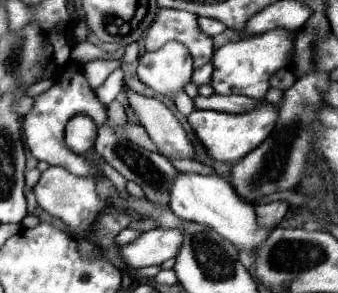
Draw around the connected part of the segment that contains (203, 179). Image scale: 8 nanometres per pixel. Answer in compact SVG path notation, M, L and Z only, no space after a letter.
M178 172L176 182L172 182L170 190L170 208L176 216L210 226L220 236L230 240L236 248L252 252L268 238L268 230L260 230L256 224L254 206L238 198L228 180L218 174L194 174L194 172Z

